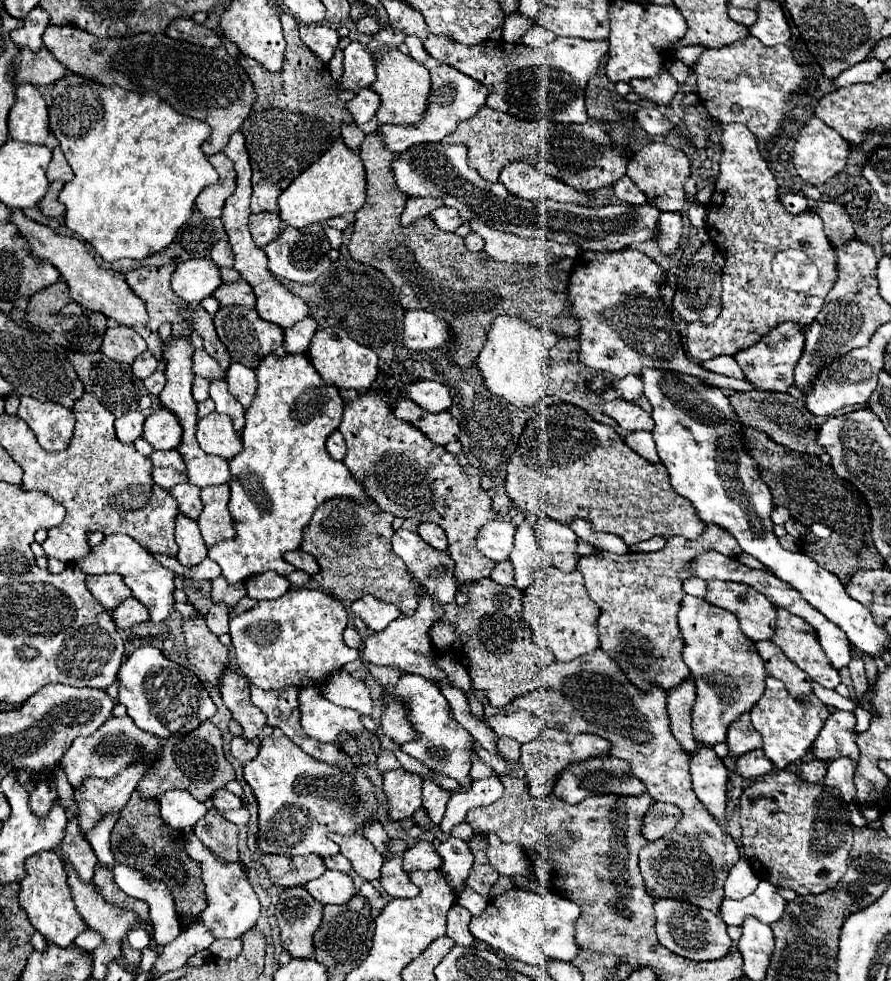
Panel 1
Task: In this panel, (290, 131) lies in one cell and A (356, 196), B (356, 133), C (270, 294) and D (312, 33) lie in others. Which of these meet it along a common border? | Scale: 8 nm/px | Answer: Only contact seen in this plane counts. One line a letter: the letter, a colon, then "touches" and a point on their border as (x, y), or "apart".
A: touches (296, 177)
B: touches (341, 127)
C: touches (251, 191)
D: touches (308, 47)

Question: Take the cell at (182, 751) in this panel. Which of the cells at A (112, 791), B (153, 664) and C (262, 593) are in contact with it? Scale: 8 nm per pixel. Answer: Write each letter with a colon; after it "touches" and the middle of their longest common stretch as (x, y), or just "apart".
A: touches (140, 780)
B: touches (187, 733)
C: apart

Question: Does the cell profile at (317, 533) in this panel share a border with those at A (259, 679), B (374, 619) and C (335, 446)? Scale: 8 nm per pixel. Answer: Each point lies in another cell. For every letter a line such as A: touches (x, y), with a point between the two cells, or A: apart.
A: touches (332, 595)
B: touches (380, 599)
C: apart

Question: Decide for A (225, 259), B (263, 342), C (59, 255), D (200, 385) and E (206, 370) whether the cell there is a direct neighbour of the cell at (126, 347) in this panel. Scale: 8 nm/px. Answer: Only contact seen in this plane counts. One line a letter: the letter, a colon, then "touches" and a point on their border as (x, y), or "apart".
A: apart
B: apart
C: touches (123, 324)
D: apart
E: apart

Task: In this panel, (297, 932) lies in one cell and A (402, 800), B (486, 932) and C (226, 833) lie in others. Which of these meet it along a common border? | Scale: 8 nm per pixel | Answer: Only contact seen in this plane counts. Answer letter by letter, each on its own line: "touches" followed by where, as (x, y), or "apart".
A: apart
B: apart
C: apart

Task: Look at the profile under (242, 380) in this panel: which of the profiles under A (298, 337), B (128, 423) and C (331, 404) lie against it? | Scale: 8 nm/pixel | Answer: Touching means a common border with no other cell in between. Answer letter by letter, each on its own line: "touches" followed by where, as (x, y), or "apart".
A: apart
B: apart
C: touches (255, 389)

